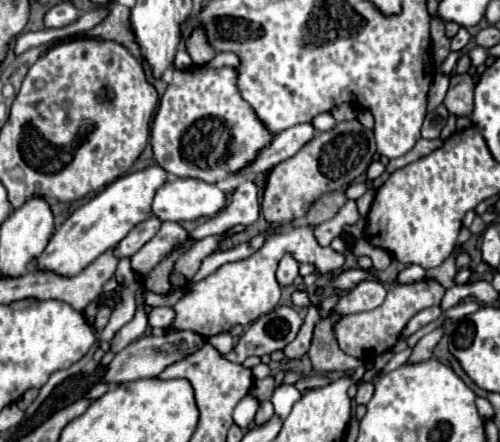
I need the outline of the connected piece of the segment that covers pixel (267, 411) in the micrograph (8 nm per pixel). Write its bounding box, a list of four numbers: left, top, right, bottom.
[255,402,273,426]

